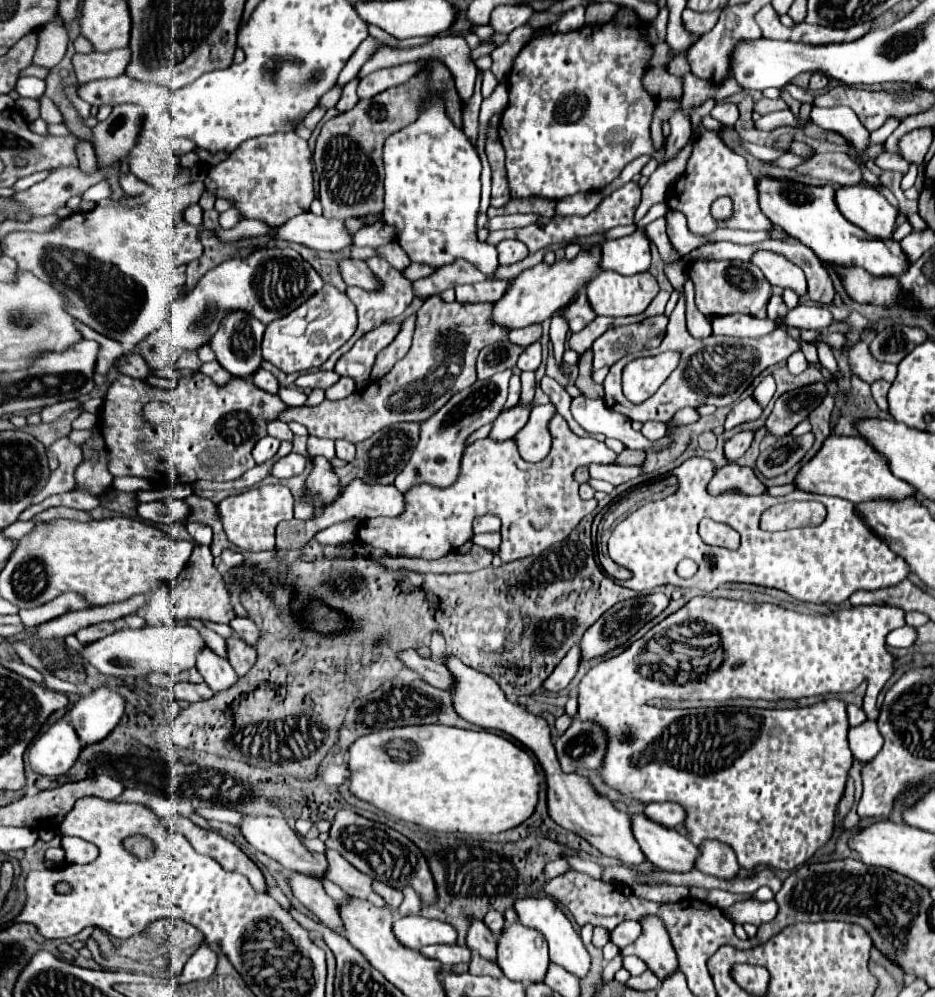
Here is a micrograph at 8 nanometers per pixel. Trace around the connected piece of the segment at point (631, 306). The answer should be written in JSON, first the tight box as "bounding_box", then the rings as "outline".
{"bounding_box":[586,270,660,316],"outline":[[[604,270],[596,278],[592,278],[586,286],[588,300],[598,316],[636,316],[636,314],[642,314],[648,308],[648,304],[656,298],[658,292],[660,292],[660,286],[650,272],[642,272],[636,276],[620,276],[616,272]]]}

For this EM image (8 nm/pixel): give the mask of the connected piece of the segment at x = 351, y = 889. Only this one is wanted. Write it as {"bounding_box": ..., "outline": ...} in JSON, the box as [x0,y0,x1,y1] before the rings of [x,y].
{"bounding_box":[326,850,386,908],"outline":[[[326,850],[326,860],[328,860],[326,878],[336,882],[346,894],[368,900],[378,908],[386,906],[384,900],[372,890],[372,878],[368,878],[366,874],[356,870],[350,862],[344,862],[344,858],[340,858],[340,854],[336,850]]]}

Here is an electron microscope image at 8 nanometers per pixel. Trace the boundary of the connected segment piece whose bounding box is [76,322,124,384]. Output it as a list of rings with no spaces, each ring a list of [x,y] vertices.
[[[76,322],[76,328],[80,330],[82,338],[88,338],[88,340],[94,340],[94,342],[100,344],[100,354],[98,354],[98,358],[96,358],[96,372],[98,372],[98,374],[94,374],[94,382],[96,382],[96,384],[104,384],[106,372],[110,372],[110,368],[114,368],[116,362],[124,356],[124,348],[122,348],[120,342],[110,340],[110,338],[102,336],[102,334],[94,332],[92,328],[84,326],[82,322]]]

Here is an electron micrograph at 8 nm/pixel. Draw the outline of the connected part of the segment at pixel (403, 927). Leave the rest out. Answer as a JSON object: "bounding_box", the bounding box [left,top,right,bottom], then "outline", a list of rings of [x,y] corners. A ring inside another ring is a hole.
{"bounding_box":[392,916,456,950],"outline":[[[404,916],[392,924],[392,932],[396,934],[402,946],[420,950],[426,944],[454,944],[456,930],[440,920],[428,920],[422,916]]]}

